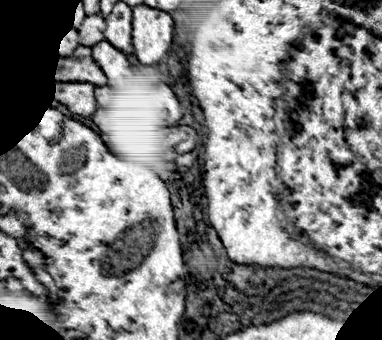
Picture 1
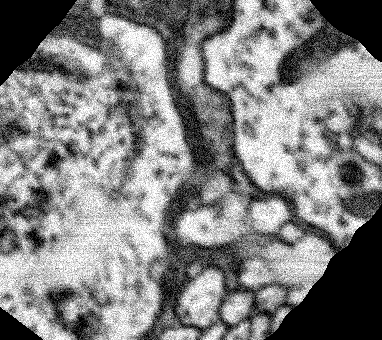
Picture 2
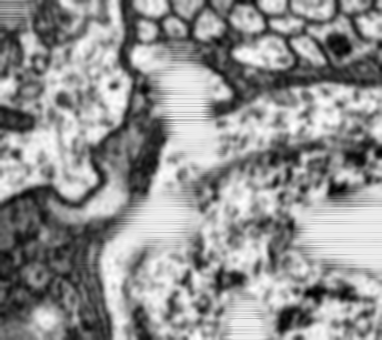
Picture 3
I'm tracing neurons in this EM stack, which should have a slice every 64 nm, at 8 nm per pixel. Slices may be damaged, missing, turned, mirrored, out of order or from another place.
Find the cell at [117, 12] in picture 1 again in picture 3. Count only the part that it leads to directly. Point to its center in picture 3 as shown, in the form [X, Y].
[247, 19]

